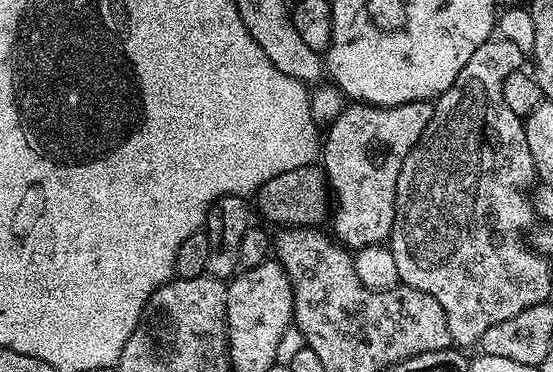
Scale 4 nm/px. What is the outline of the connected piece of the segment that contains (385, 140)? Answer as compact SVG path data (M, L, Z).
M432 101L383 107L352 103L327 130L328 137L326 133L322 141L322 168L334 198L331 232L340 245L355 251L391 238L402 163L422 139L433 115Z

